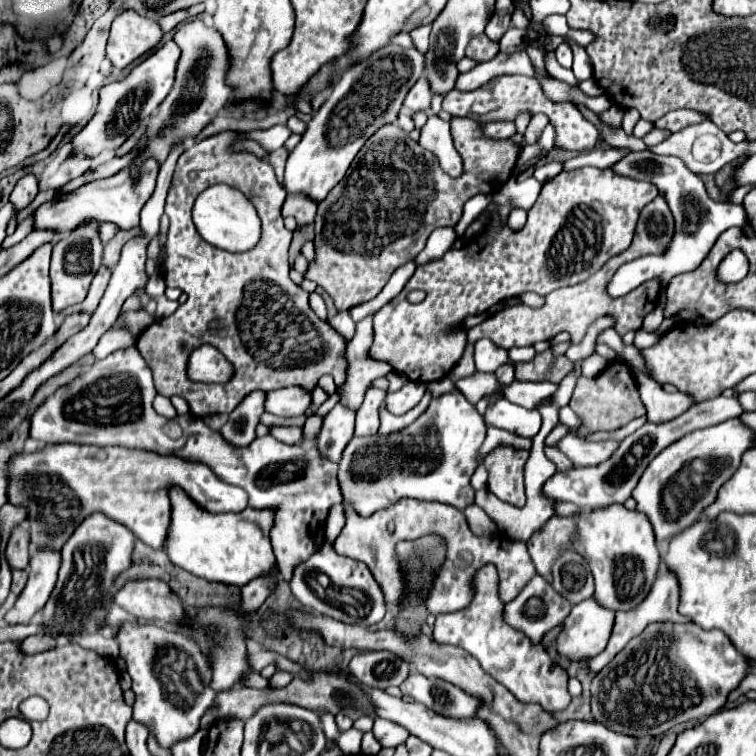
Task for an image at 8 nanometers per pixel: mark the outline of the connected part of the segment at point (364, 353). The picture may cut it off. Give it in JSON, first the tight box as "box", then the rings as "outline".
{"box":[336,317,392,411],"outline":[[[372,317],[362,319],[360,323],[356,323],[356,327],[358,327],[356,339],[354,339],[354,343],[350,341],[346,350],[348,364],[346,381],[336,389],[340,395],[340,403],[354,411],[360,409],[368,385],[376,377],[384,377],[386,373],[392,371],[390,365],[386,365],[384,361],[370,357],[370,347],[374,341]]]}

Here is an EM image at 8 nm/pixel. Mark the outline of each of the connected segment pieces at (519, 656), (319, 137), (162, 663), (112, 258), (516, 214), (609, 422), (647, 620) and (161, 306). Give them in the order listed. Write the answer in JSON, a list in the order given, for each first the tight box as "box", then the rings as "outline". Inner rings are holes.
[{"box":[434,565,572,711],"outline":[[[484,565],[476,571],[474,579],[474,597],[470,605],[456,613],[442,613],[434,623],[434,639],[438,643],[462,647],[466,653],[478,659],[482,669],[500,681],[518,701],[538,703],[544,709],[562,711],[570,705],[572,697],[568,693],[568,673],[564,667],[556,665],[548,655],[548,647],[554,645],[556,637],[564,629],[558,625],[550,629],[540,643],[534,643],[526,633],[514,629],[504,621],[504,603],[498,595],[498,571],[494,565]]]},{"box":[284,49,424,203],"outline":[[[386,49],[372,53],[368,61],[350,67],[332,87],[326,103],[314,111],[302,141],[290,151],[284,173],[286,193],[304,193],[320,203],[334,185],[342,181],[352,159],[364,141],[382,125],[396,121],[410,87],[424,73],[424,55],[386,55]]]},{"box":[116,619,218,749],"outline":[[[128,619],[120,625],[116,641],[126,661],[126,671],[132,677],[132,691],[136,693],[132,719],[146,725],[164,749],[172,749],[178,741],[192,737],[200,729],[200,719],[218,707],[218,693],[210,687],[212,659],[202,653],[190,635],[172,625],[160,627]]]},{"box":[102,229,140,269],"outline":[[[132,229],[132,231],[118,231],[118,235],[104,247],[104,257],[102,257],[102,263],[104,267],[112,269],[120,258],[120,251],[124,247],[124,243],[130,239],[130,237],[136,237],[140,231],[138,229]]]},{"box":[508,207,526,229],"outline":[[[512,207],[508,213],[508,225],[512,229],[522,229],[522,225],[526,223],[526,209],[522,207]]]},{"box":[570,355,644,433],"outline":[[[590,355],[582,365],[582,373],[584,373],[584,377],[580,377],[580,381],[574,389],[574,395],[570,399],[572,411],[582,419],[582,427],[578,429],[580,433],[588,433],[588,425],[602,429],[602,431],[614,431],[614,429],[628,425],[632,419],[644,415],[644,405],[638,397],[636,381],[626,363],[610,363],[606,367],[606,361],[600,355]]]},{"box":[590,563,690,673],"outline":[[[662,563],[660,569],[658,569],[658,575],[656,575],[656,581],[654,581],[650,593],[646,595],[646,599],[644,599],[640,605],[636,605],[634,609],[630,609],[630,611],[618,611],[618,613],[616,613],[614,633],[612,633],[612,637],[610,637],[610,641],[608,641],[608,647],[606,647],[600,655],[592,657],[590,669],[598,673],[602,667],[606,667],[608,661],[614,659],[614,655],[620,653],[622,647],[626,647],[626,643],[628,643],[632,637],[638,637],[638,633],[642,633],[650,623],[658,623],[658,621],[690,623],[690,617],[682,615],[682,613],[678,611],[678,605],[680,605],[680,583],[678,583],[678,577]]]},{"box":[151,295,179,319],"outline":[[[164,295],[151,299],[157,303],[156,317],[158,319],[170,316],[179,306],[178,301],[171,301]]]}]

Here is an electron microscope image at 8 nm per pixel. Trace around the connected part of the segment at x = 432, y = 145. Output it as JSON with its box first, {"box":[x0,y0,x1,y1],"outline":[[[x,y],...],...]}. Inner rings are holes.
{"box":[418,115,464,177],"outline":[[[430,115],[426,125],[420,129],[420,139],[418,143],[436,155],[440,167],[450,175],[450,177],[462,177],[464,175],[464,165],[462,157],[454,147],[454,139],[450,133],[450,123],[442,121],[436,115]]]}

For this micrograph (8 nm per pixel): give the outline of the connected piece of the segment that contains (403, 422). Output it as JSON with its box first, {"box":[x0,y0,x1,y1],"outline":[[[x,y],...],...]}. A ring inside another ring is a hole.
{"box":[380,399,430,437],"outline":[[[422,399],[414,409],[410,409],[406,415],[402,415],[402,417],[392,417],[392,415],[388,415],[388,411],[384,409],[384,405],[382,405],[382,409],[380,409],[380,435],[384,437],[384,435],[392,435],[392,433],[398,433],[398,431],[402,431],[404,427],[408,427],[408,425],[412,425],[412,421],[416,421],[420,415],[422,415],[422,411],[428,407],[428,403],[430,401],[426,401],[426,399]]]}

